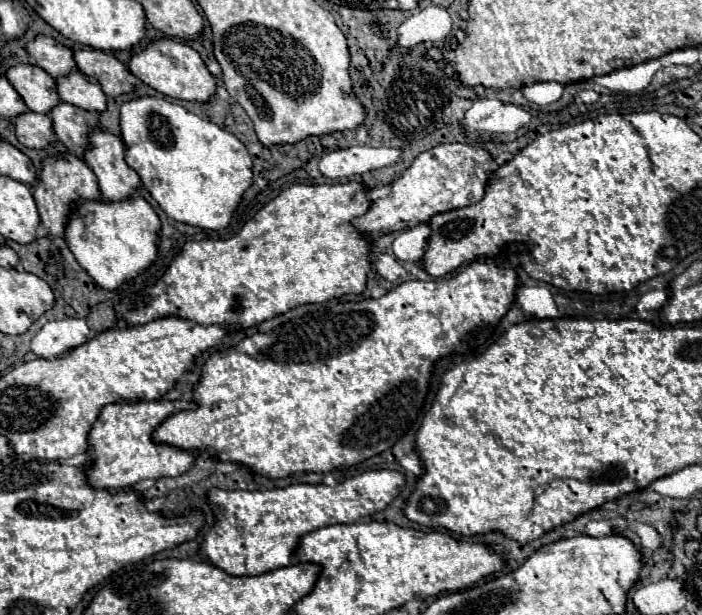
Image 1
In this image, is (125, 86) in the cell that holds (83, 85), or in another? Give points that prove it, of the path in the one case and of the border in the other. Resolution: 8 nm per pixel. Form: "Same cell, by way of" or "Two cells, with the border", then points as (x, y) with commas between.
Two cells, with the border (76, 69), (85, 74), (85, 76), (95, 78), (108, 97)

